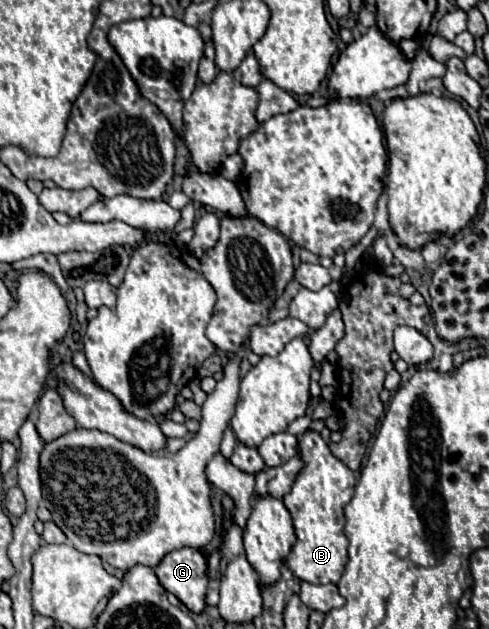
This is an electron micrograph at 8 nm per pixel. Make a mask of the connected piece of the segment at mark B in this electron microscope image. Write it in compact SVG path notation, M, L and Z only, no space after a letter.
M308 430L298 440L304 468L296 476L292 490L284 496L284 506L292 516L298 540L286 558L286 566L294 572L294 576L298 576L304 582L336 584L348 560L348 538L344 536L344 506L354 496L356 476L344 462L334 458L328 444L318 432Z

